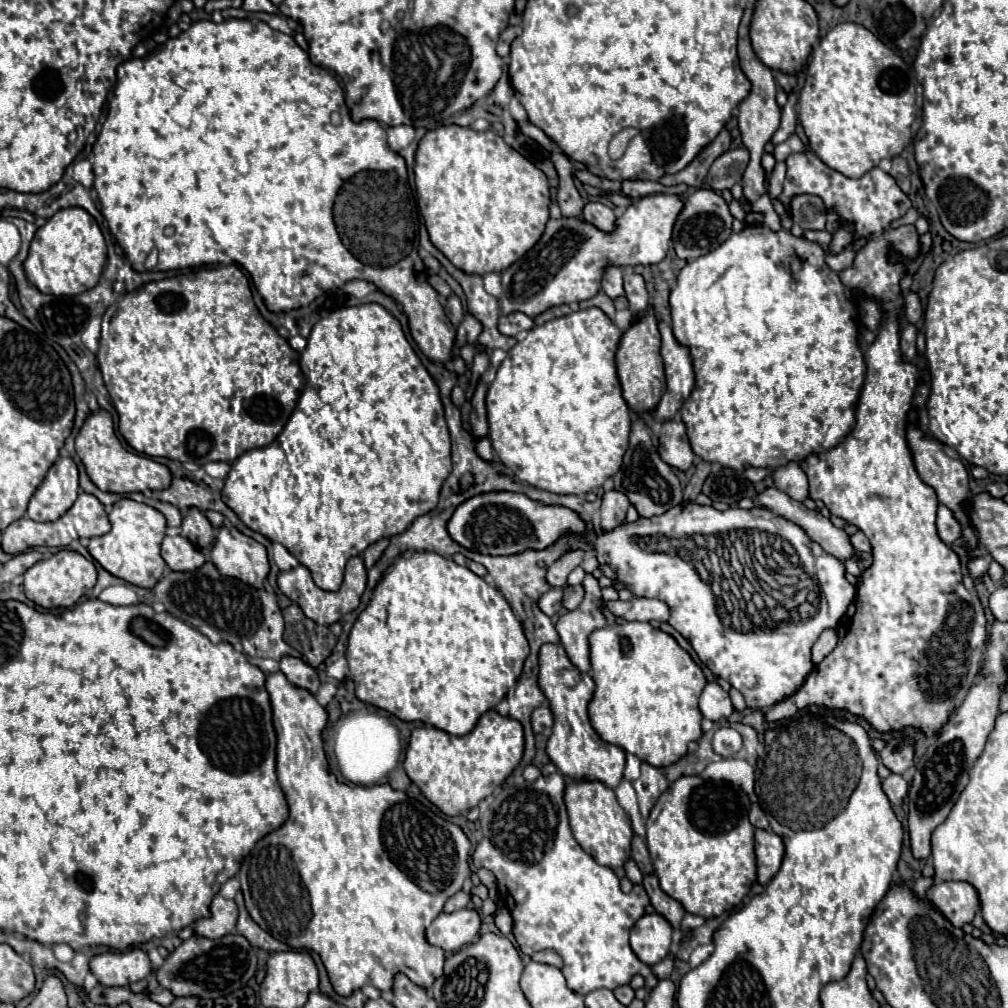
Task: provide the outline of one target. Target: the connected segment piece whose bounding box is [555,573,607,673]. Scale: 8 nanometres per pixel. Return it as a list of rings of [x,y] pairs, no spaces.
[[[591,573],[585,575],[583,589],[585,589],[585,599],[581,601],[581,605],[577,609],[561,615],[555,627],[557,627],[557,633],[561,637],[561,645],[567,653],[567,657],[571,659],[571,663],[579,671],[587,673],[591,669],[587,637],[591,635],[591,631],[601,629],[607,623],[605,623],[603,613],[599,611],[601,587],[599,587],[599,581]]]

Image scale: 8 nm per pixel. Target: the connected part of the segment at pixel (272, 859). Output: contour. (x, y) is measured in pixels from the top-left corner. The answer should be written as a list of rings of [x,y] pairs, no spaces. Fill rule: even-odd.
[[[281,671],[267,673],[265,689],[269,693],[271,707],[273,707],[273,725],[275,725],[275,733],[277,733],[277,779],[279,779],[279,785],[285,793],[285,799],[289,803],[289,819],[277,831],[265,835],[257,843],[257,849],[253,847],[251,853],[245,857],[245,861],[241,865],[239,881],[241,881],[241,891],[243,891],[243,897],[245,897],[245,907],[247,907],[249,915],[253,917],[253,921],[261,929],[269,931],[269,935],[287,943],[289,947],[319,953],[319,957],[321,957],[321,961],[323,961],[323,965],[329,973],[331,985],[339,995],[347,997],[355,989],[361,989],[363,985],[373,985],[381,991],[391,991],[393,975],[397,975],[397,973],[405,973],[419,987],[431,987],[433,981],[437,979],[437,975],[441,975],[445,955],[439,947],[433,947],[433,945],[427,943],[425,929],[443,911],[445,901],[451,895],[455,895],[457,891],[461,891],[461,885],[463,885],[465,877],[469,875],[471,843],[469,843],[467,835],[461,831],[459,825],[443,819],[441,815],[437,815],[429,807],[425,807],[423,803],[411,799],[405,791],[397,791],[391,785],[363,787],[363,785],[339,783],[337,777],[329,771],[327,757],[325,757],[325,751],[323,751],[323,737],[321,735],[323,735],[323,729],[325,729],[327,717],[329,717],[327,709],[323,705],[319,705],[315,695],[311,695],[307,689],[301,689],[301,687],[289,683],[287,677]]]

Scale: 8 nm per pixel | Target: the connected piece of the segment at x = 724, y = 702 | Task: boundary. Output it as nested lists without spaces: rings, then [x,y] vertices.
[[[707,683],[701,697],[699,697],[699,709],[705,719],[721,721],[727,719],[733,713],[733,705],[729,699],[729,693],[725,693],[717,683]]]

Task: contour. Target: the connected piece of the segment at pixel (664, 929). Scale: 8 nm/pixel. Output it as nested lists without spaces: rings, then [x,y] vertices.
[[[657,913],[643,915],[631,929],[629,943],[631,943],[633,953],[645,965],[651,967],[667,957],[669,947],[671,947],[671,933],[673,929],[665,917]]]

